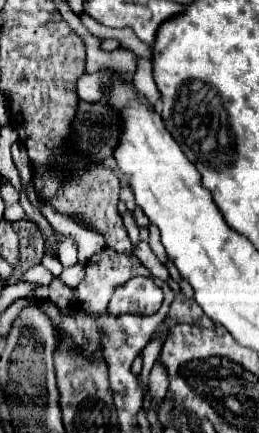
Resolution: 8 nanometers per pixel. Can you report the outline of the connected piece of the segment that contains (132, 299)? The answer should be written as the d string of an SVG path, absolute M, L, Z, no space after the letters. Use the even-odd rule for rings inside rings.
M132 278L118 286L110 298L108 312L110 314L137 313L152 315L158 311L164 294L160 286L156 286L148 278Z

